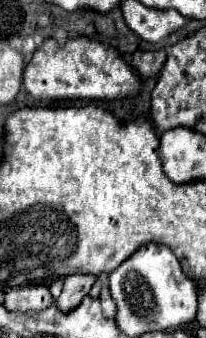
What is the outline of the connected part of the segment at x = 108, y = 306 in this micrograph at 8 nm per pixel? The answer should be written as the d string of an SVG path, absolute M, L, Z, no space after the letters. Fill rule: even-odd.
M99 276L99 280L103 282L101 296L99 296L99 300L101 300L101 306L103 306L103 314L107 314L109 318L113 318L113 314L115 314L115 302L113 302L113 298L111 298L111 294L109 294L109 284L107 284L107 278Z

